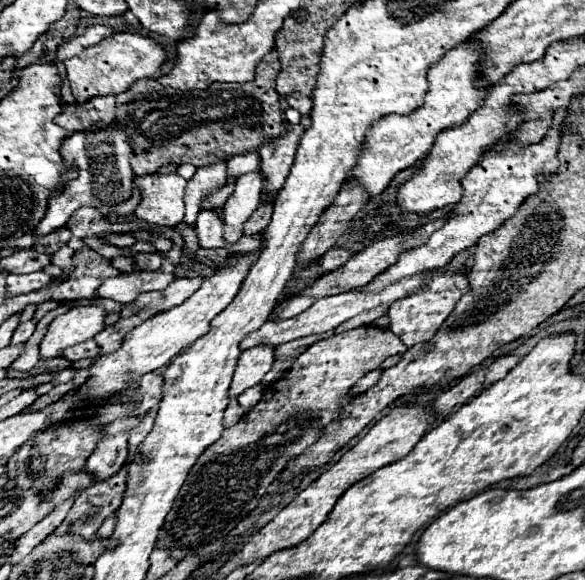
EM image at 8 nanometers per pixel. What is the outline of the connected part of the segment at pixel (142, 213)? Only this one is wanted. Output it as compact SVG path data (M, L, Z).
M153 174L135 176L133 182L141 194L139 206L133 210L133 216L137 220L169 228L175 228L183 222L183 190L187 186L185 178L179 174Z

